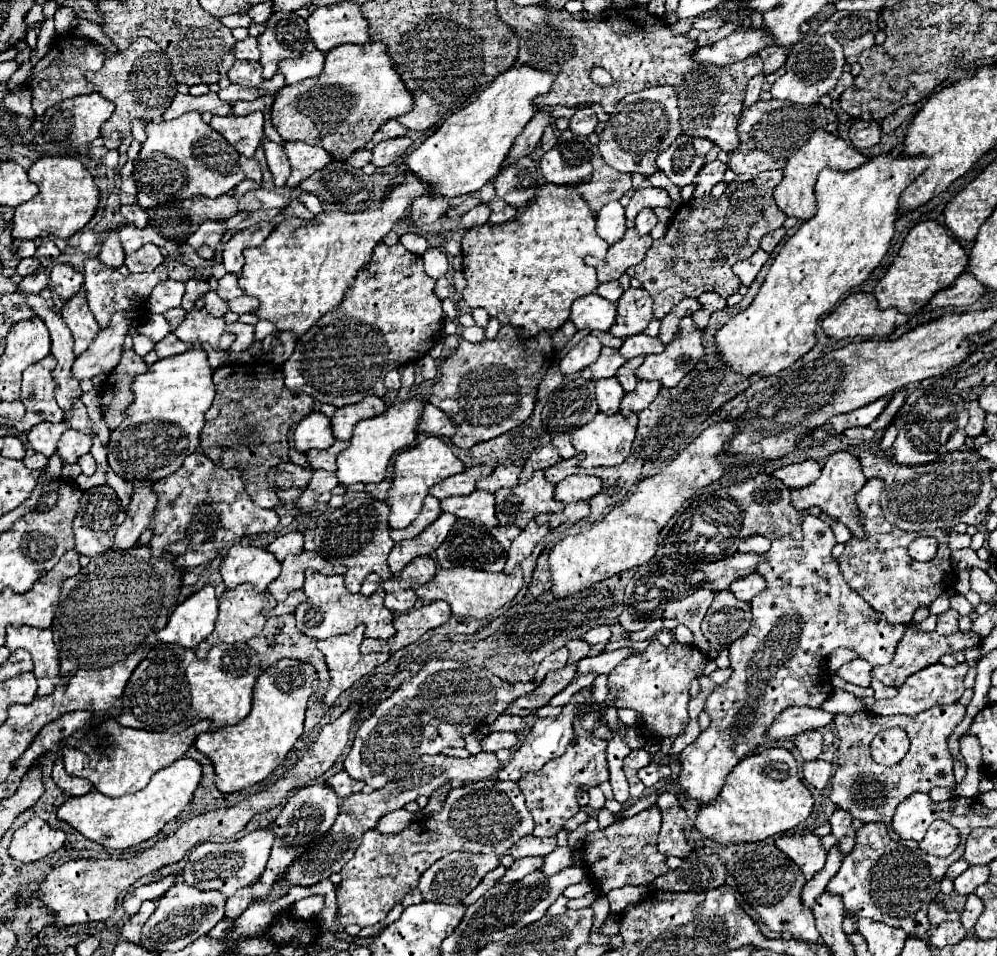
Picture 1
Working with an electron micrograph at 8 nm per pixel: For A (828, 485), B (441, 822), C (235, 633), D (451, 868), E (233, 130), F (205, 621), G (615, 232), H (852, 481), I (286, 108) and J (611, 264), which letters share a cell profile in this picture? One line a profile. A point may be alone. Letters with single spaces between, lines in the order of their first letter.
A H
B
C
D
E
F
G
I
J

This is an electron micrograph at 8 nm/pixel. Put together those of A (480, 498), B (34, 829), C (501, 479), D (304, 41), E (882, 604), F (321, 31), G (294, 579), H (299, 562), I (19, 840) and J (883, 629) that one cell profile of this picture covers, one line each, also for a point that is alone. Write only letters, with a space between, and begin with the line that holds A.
A
B I
C
D
E
F
G H
J

